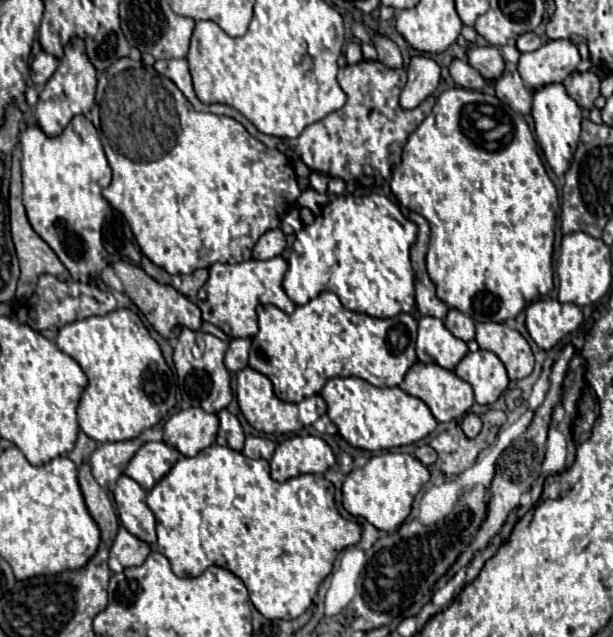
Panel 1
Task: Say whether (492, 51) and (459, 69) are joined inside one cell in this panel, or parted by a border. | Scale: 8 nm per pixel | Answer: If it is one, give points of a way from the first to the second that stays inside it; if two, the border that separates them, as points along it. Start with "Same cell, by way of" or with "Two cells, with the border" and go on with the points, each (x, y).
Two cells, with the border (467, 60), (470, 63), (470, 66), (473, 66), (482, 75), (482, 78), (484, 78), (484, 80), (487, 80), (492, 84)

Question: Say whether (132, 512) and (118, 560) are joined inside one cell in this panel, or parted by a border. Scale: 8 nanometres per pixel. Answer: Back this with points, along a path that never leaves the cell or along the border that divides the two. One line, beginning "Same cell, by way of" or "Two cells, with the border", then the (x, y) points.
Two cells, with the border (121, 525), (125, 526), (126, 530), (129, 530), (134, 536), (149, 543), (153, 549)

